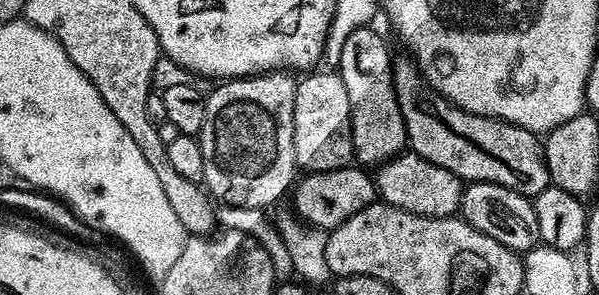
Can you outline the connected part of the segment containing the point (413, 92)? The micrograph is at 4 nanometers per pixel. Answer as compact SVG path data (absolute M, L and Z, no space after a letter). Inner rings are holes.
M404 57L393 58L393 87L395 96L399 100L399 108L403 112L403 124L407 128L409 137L407 146L412 153L418 154L420 158L431 164L439 164L439 168L447 168L447 172L451 172L456 178L466 183L503 184L503 188L511 188L511 192L524 194L530 200L536 198L539 192L543 192L551 185L549 169L545 163L545 147L538 135L510 122L505 122L502 118L479 116L459 108L448 98L438 94L434 86L430 86L412 57Z

